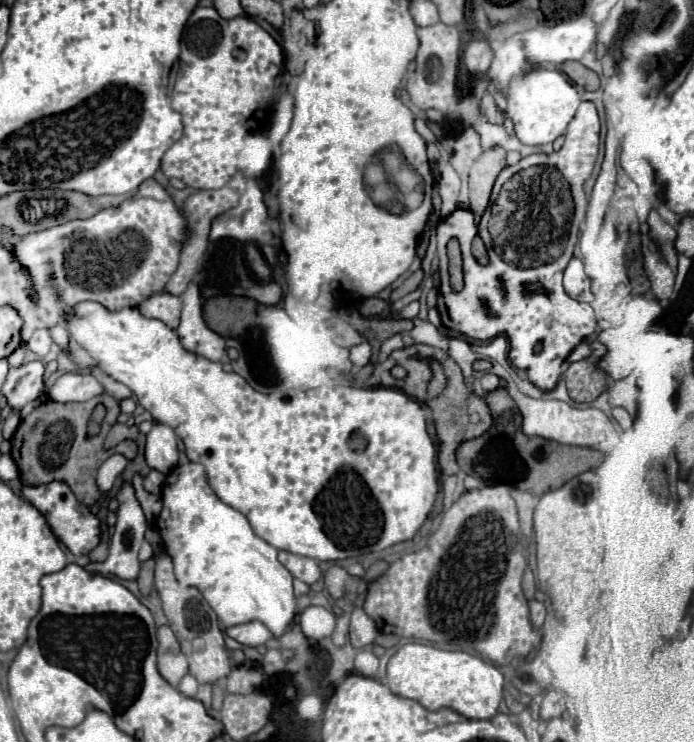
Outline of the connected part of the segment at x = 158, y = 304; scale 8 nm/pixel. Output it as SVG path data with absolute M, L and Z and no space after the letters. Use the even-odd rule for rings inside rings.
M158 292L152 294L150 298L146 298L138 310L146 316L146 318L156 318L162 320L166 326L170 326L172 330L176 330L178 322L180 322L180 310L182 310L182 298L174 296L174 294L166 294L166 292Z

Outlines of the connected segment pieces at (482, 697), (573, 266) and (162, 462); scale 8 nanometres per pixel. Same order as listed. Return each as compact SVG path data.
M418 642L404 644L388 660L386 678L394 694L416 700L428 710L452 708L454 712L476 720L486 720L500 713L502 684L504 684L500 670L468 652L458 652L458 650L450 652Z
M572 258L564 270L564 290L570 298L578 302L592 302L594 296L590 292L590 280L584 272L584 264L580 258Z
M154 424L146 440L144 456L150 468L162 474L170 472L178 464L178 444L174 430L166 424Z

